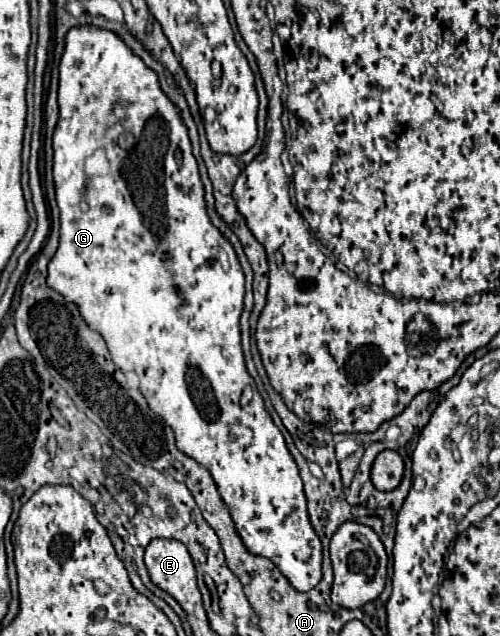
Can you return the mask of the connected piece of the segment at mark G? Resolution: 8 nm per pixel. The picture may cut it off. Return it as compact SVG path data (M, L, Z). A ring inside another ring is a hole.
M83 25L83 27L69 29L69 33L65 37L65 51L63 51L61 63L59 63L59 97L57 97L57 101L59 101L59 121L57 121L57 127L53 133L53 149L55 149L53 179L55 179L57 205L61 209L61 229L59 229L57 253L53 255L53 259L47 265L47 269L49 269L47 285L51 289L55 289L57 293L61 293L67 301L71 301L79 307L85 323L93 331L99 331L103 335L113 363L123 373L133 371L139 375L139 381L141 381L139 389L141 389L143 397L147 399L147 405L159 417L163 417L163 421L173 429L177 449L183 451L187 457L195 459L201 467L205 467L211 473L211 477L219 489L219 495L221 495L223 503L227 505L227 509L233 517L233 523L237 527L237 533L241 535L247 551L253 555L261 555L261 557L271 559L297 591L301 591L301 593L311 591L321 581L321 557L323 557L321 539L315 533L315 529L311 527L311 521L307 515L307 499L303 493L303 481L299 477L297 463L295 463L293 455L289 453L281 431L275 427L271 415L265 411L263 399L255 389L255 381L247 373L247 367L245 367L245 359L243 359L243 351L241 351L241 327L239 327L239 317L243 313L243 297L245 297L245 275L243 275L243 269L239 265L239 259L237 259L233 245L221 235L221 231L211 223L211 219L207 215L205 189L203 189L203 183L199 177L197 161L195 161L193 151L191 151L187 127L181 119L181 111L161 91L159 75L153 69L149 69L123 43L123 39L117 33L107 31L107 29L99 29L95 25ZM121 135L123 135L123 139L129 139L129 145L123 147L119 143ZM97 149L105 149L111 169L103 177L95 177L95 179L91 177L89 179L83 171L83 161L85 161L85 157L93 155ZM247 387L253 389L253 395L251 395L251 401L247 405L241 405L241 397L243 397L243 391Z

